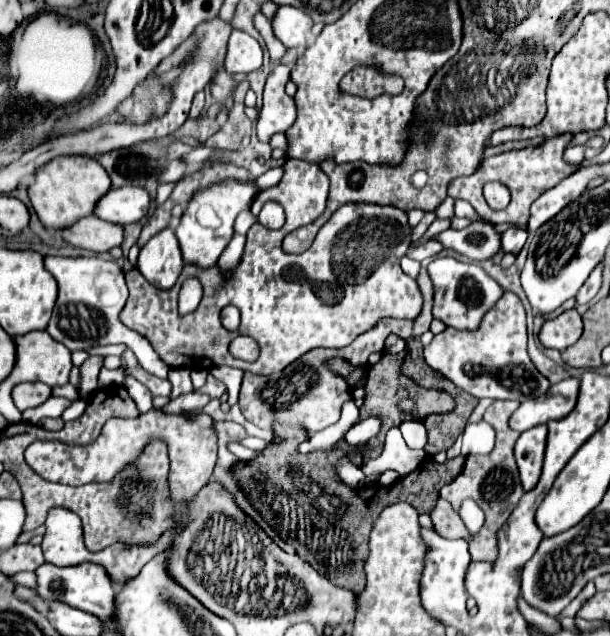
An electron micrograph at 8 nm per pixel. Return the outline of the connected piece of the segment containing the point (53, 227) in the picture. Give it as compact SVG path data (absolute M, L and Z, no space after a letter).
M57 157L35 173L35 183L29 187L29 199L45 229L59 233L77 223L81 217L93 215L97 201L111 189L109 175L93 157Z

